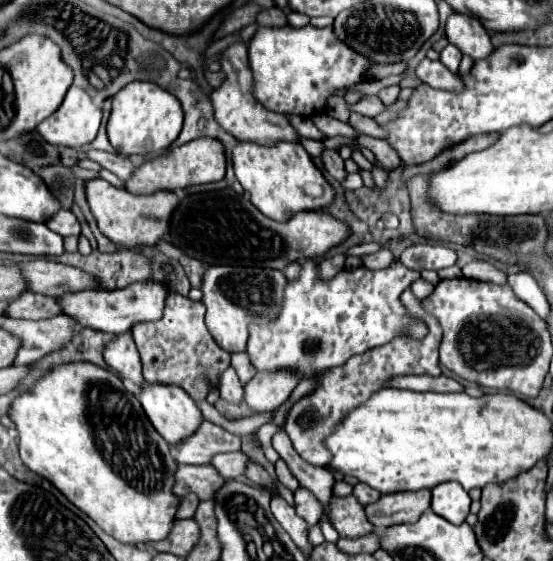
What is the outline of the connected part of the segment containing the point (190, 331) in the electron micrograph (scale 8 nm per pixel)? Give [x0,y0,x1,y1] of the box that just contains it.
[132,293,230,403]

